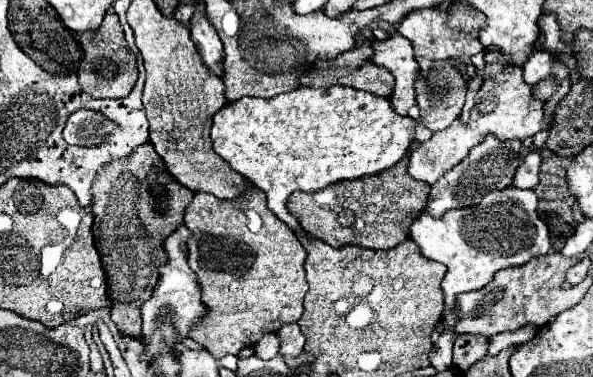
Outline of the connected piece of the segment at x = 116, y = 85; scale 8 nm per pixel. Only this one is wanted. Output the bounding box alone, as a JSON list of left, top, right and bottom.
[78,32,138,98]

